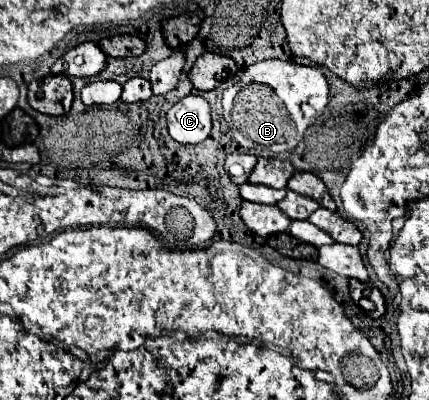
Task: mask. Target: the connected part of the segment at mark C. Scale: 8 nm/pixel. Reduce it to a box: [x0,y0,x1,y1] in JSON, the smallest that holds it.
[167,94,211,144]

